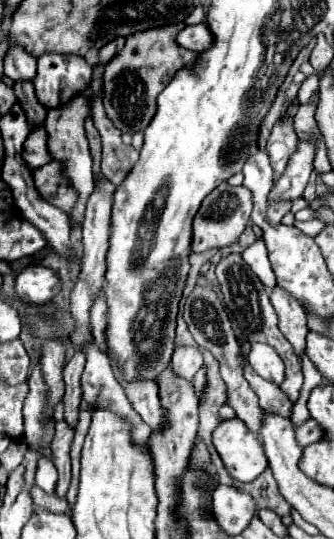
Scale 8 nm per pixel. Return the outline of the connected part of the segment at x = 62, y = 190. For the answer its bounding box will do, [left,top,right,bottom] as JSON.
[33,163,77,213]

